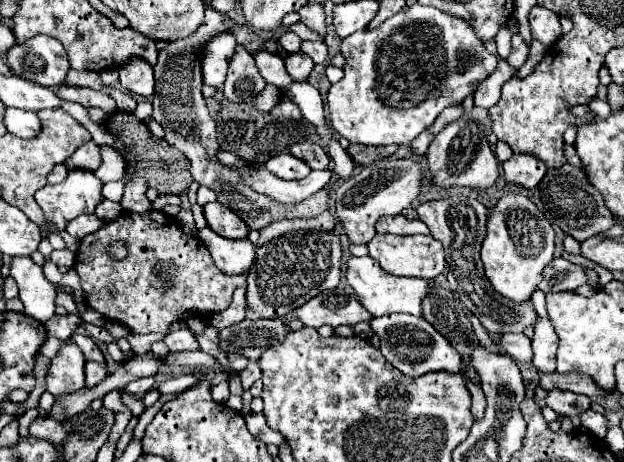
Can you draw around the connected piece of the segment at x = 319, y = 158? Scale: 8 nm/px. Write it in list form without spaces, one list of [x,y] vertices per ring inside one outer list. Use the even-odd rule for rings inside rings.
[[[310,141],[294,143],[290,147],[290,153],[294,157],[300,157],[302,161],[306,161],[312,169],[328,169],[328,165],[330,165],[328,155],[324,153],[324,149],[318,143],[310,143]]]

